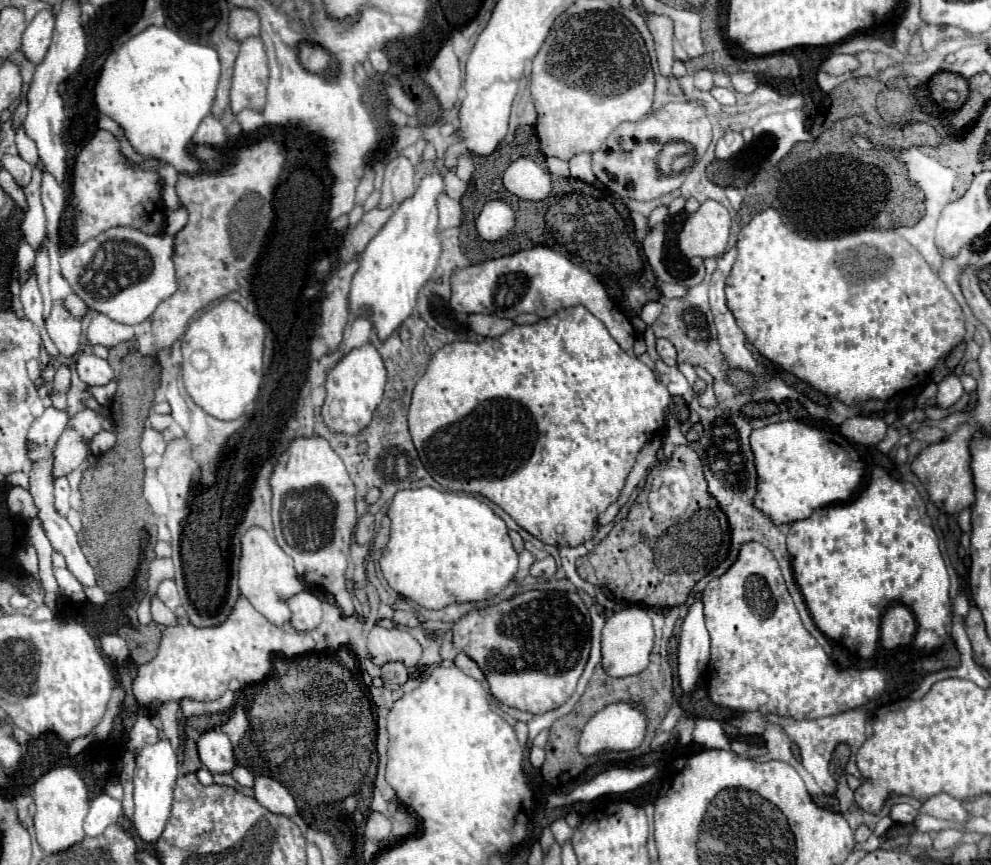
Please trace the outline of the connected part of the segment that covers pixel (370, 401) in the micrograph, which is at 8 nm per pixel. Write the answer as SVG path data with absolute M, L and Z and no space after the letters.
M366 342L364 346L352 350L346 354L330 372L326 378L326 400L322 406L322 420L332 432L340 434L360 434L372 420L374 410L382 402L386 384L386 368L376 352L376 348Z

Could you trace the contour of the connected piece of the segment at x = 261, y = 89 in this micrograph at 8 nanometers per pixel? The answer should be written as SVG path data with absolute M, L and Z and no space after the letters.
M246 38L240 42L240 54L234 66L232 90L230 90L230 108L238 114L244 108L264 110L266 102L266 84L268 84L268 64L266 52L260 38Z

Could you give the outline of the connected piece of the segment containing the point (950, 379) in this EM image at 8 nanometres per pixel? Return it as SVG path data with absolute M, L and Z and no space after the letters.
M950 374L946 376L940 384L938 384L938 396L936 396L936 406L938 408L950 408L954 402L958 402L958 398L964 394L962 382L958 380L958 376Z

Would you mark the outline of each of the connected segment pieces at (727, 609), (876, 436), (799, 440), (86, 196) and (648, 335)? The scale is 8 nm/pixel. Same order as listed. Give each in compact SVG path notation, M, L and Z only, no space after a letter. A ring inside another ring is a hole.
M746 542L740 548L738 560L734 566L714 582L710 582L702 592L702 604L704 604L704 620L710 634L710 664L708 664L708 676L710 676L710 698L724 708L730 710L746 710L746 712L760 712L760 714L778 714L784 718L796 718L796 720L808 720L808 718L822 718L840 714L858 706L864 706L872 692L874 696L880 694L878 688L886 688L890 680L888 668L868 668L860 670L847 668L840 670L830 656L824 652L824 648L816 642L816 638L804 628L798 610L792 602L792 596L786 590L784 578L780 574L780 566L774 558L774 554L762 546L760 542ZM870 674L880 674L876 682L870 680Z
M850 418L840 426L840 432L850 440L850 442L860 442L866 446L874 446L886 436L886 422L882 418Z
M778 422L760 430L752 430L750 444L754 452L754 462L758 470L758 494L754 504L772 516L776 524L790 524L808 518L816 508L830 506L834 502L848 500L860 486L864 478L864 464L860 462L853 446L843 435L835 430L819 429L802 422Z
M98 130L94 138L80 150L74 164L74 196L76 208L76 238L86 242L96 234L116 228L132 226L144 234L162 234L166 226L166 210L162 204L162 180L156 170L144 170L130 164L122 154L120 142L114 134Z
M648 326L644 332L644 340L647 346L647 353L650 358L656 362L660 359L659 354L656 351L656 337L654 336L651 326Z

